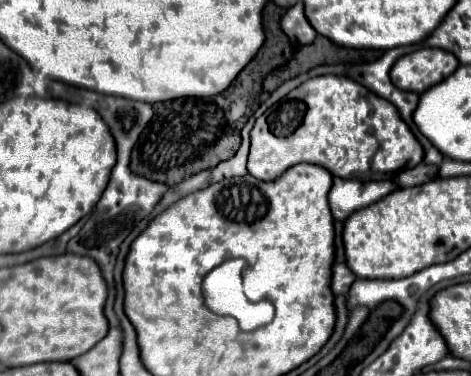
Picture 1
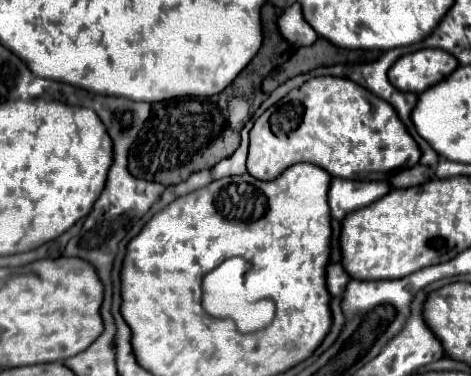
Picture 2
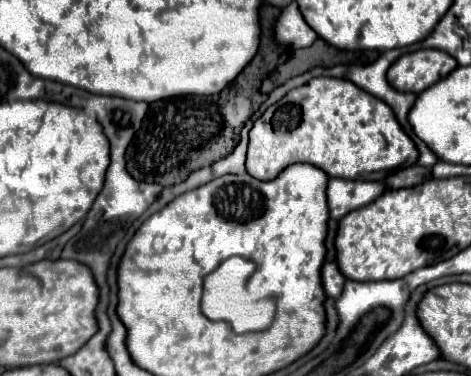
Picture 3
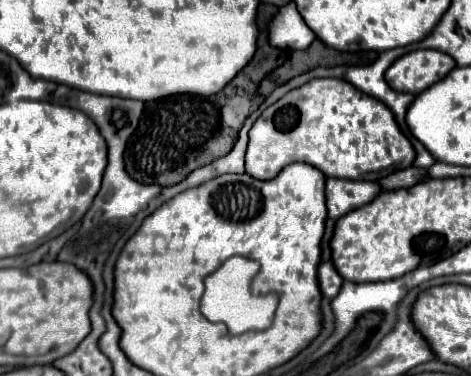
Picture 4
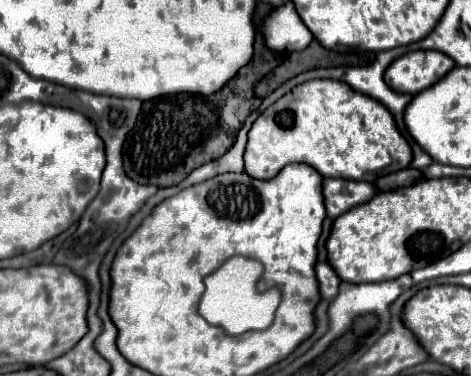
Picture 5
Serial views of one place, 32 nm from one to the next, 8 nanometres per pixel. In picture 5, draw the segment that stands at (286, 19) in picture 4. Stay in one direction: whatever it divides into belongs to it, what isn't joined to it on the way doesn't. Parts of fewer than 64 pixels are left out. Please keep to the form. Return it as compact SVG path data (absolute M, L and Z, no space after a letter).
M292 2L284 4L284 8L276 8L264 20L262 30L264 30L268 48L280 50L280 52L282 50L286 50L286 52L304 50L314 40L314 34L300 20Z

